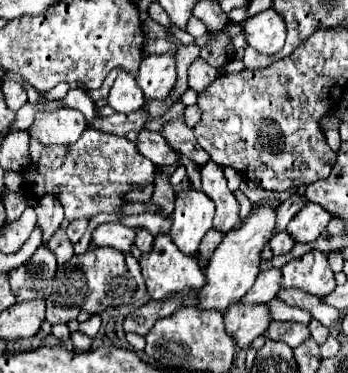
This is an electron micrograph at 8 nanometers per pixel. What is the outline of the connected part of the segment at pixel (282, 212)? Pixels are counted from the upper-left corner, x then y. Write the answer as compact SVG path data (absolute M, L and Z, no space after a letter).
M293 192L293 194L279 206L279 210L277 210L277 230L273 230L273 234L285 230L287 224L289 224L289 220L291 220L305 204L307 204L307 200L301 198L297 192Z

